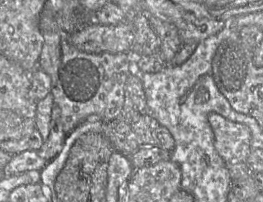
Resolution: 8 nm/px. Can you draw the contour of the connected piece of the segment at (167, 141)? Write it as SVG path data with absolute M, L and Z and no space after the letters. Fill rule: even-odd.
M149 113L130 125L142 147L160 147L167 151L174 149L175 141L171 133Z

